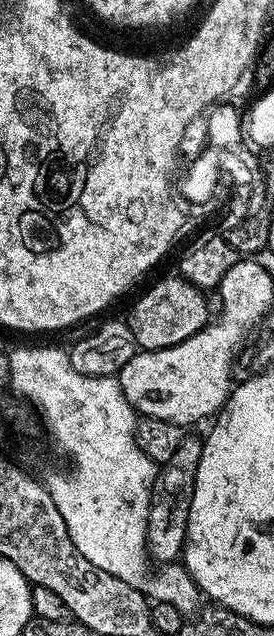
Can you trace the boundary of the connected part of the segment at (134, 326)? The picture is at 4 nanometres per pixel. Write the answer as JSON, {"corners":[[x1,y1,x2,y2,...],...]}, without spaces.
{"corners":[[172,276,155,282,129,309,127,324,131,335,135,335,138,350,175,347,210,324,211,313,209,317,206,294,181,276]]}

